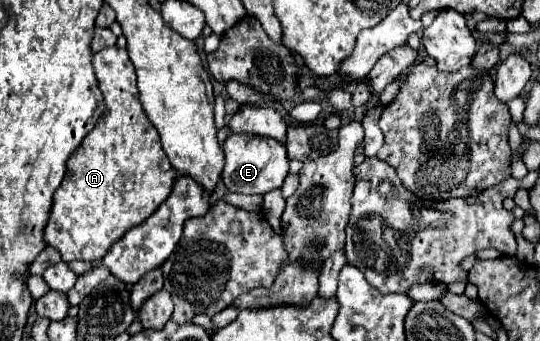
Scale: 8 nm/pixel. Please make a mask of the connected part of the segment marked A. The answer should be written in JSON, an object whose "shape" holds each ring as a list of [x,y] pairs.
{"shape":[[[118,47],[102,49],[100,53],[94,53],[92,65],[98,79],[98,87],[104,95],[106,113],[100,117],[98,125],[84,137],[76,153],[72,153],[66,177],[58,187],[58,191],[54,193],[54,205],[44,229],[46,245],[52,245],[62,255],[64,263],[72,263],[76,259],[98,263],[128,229],[136,227],[140,221],[144,221],[158,209],[158,205],[170,195],[172,183],[178,177],[178,173],[168,163],[166,153],[162,151],[156,127],[148,121],[140,105],[134,65],[126,49]]]}

